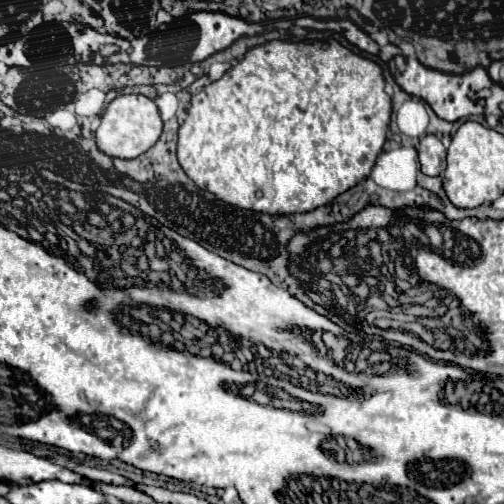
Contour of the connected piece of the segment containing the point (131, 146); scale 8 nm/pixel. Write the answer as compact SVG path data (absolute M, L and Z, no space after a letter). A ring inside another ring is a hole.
M118 95L104 111L102 123L98 127L96 135L96 145L102 153L108 157L118 157L118 159L136 159L144 151L148 151L156 139L162 135L162 119L158 113L158 107L152 99L144 95Z

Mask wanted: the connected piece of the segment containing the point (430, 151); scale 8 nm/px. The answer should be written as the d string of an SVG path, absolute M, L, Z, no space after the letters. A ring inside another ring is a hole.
M436 135L422 137L416 151L418 151L418 159L420 159L420 171L424 175L428 175L428 177L442 175L442 171L446 167L446 149Z

